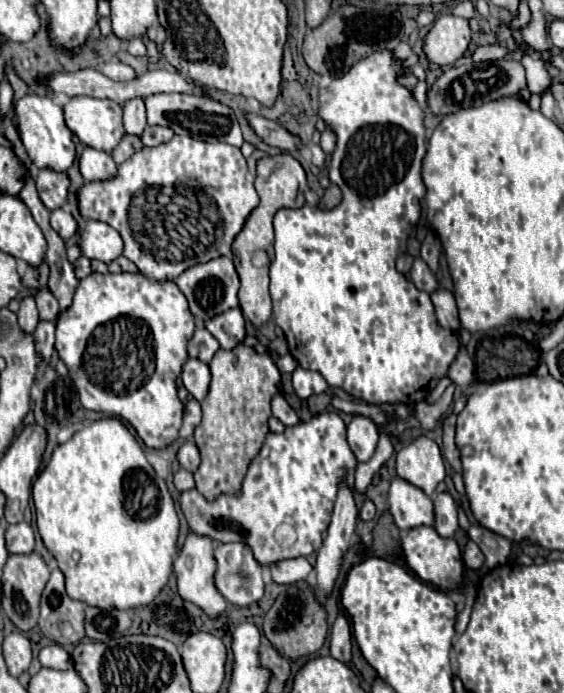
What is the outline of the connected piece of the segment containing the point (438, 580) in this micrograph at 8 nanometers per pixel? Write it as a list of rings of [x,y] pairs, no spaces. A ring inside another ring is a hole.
[[[417,526],[407,530],[401,538],[401,546],[403,546],[407,566],[413,570],[413,574],[419,580],[443,592],[451,592],[463,582],[463,560],[461,560],[461,550],[457,542],[453,538],[439,536],[433,526]]]

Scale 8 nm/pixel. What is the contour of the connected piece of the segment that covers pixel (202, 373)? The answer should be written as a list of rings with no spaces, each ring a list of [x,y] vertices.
[[[189,358],[185,364],[183,364],[183,372],[181,372],[181,380],[183,380],[183,386],[193,394],[195,400],[201,400],[205,394],[207,394],[207,388],[209,388],[209,366],[205,362],[199,362],[199,360],[193,360]]]

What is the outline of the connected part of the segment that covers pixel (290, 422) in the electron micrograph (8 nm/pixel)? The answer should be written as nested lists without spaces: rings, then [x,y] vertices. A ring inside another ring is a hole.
[[[281,390],[273,396],[273,400],[271,400],[271,408],[273,408],[273,416],[279,418],[285,426],[295,426],[295,424],[299,424],[299,416],[297,416],[297,412],[285,402]]]

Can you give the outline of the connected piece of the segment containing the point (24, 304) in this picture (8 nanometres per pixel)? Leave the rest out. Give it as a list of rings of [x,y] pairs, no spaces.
[[[27,296],[27,298],[21,300],[21,308],[19,308],[17,316],[19,316],[19,326],[21,326],[21,330],[33,334],[37,322],[39,322],[39,312],[37,312],[35,298],[33,298],[33,296]]]

